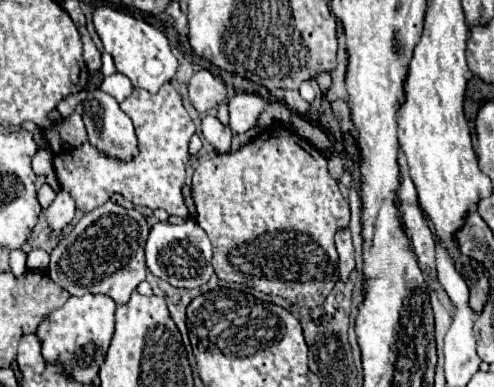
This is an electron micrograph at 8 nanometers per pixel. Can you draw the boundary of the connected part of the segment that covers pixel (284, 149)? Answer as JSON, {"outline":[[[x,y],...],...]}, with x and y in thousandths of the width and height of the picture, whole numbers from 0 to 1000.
{"outline":[[[540,331],[472,398],[411,413],[391,450],[399,579],[431,630],[431,698],[443,724],[557,760],[589,786],[642,796],[682,729],[678,605],[706,584],[706,527],[662,439],[662,413],[617,357],[581,331]]]}

